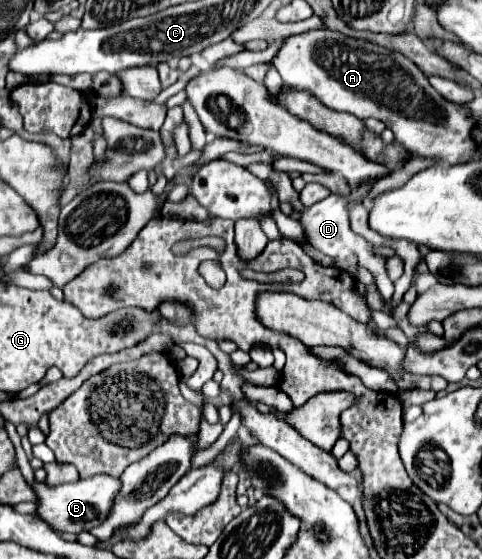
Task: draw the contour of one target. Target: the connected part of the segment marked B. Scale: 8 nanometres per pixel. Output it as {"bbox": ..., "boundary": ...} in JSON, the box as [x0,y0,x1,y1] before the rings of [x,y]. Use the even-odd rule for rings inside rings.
{"bbox":[17,446,121,534],"boundary":[[[21,446],[17,448],[17,452],[19,452],[17,454],[17,462],[19,462],[21,472],[25,474],[25,478],[29,478],[29,482],[33,482],[33,488],[37,490],[37,496],[41,498],[37,514],[51,528],[63,530],[63,532],[71,532],[71,534],[79,534],[83,530],[99,526],[109,516],[109,512],[113,508],[113,502],[115,502],[115,496],[121,490],[121,480],[119,478],[109,476],[109,474],[95,474],[91,478],[83,478],[83,480],[71,482],[71,484],[61,484],[61,486],[49,488],[49,486],[41,484],[41,482],[35,482],[33,468],[29,466],[29,460],[27,460],[27,456],[25,456],[25,452],[23,452]]]}

